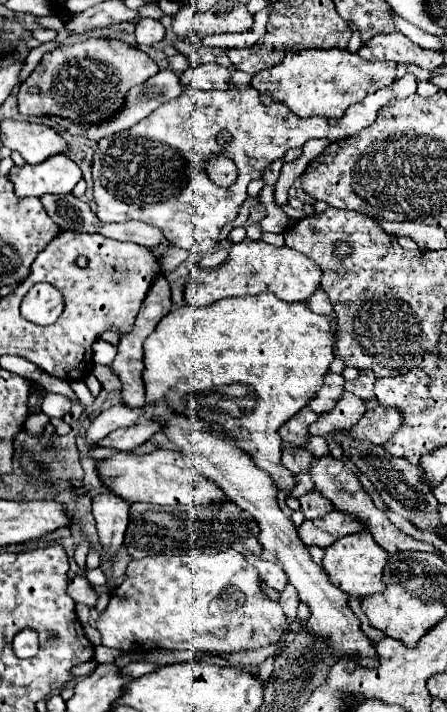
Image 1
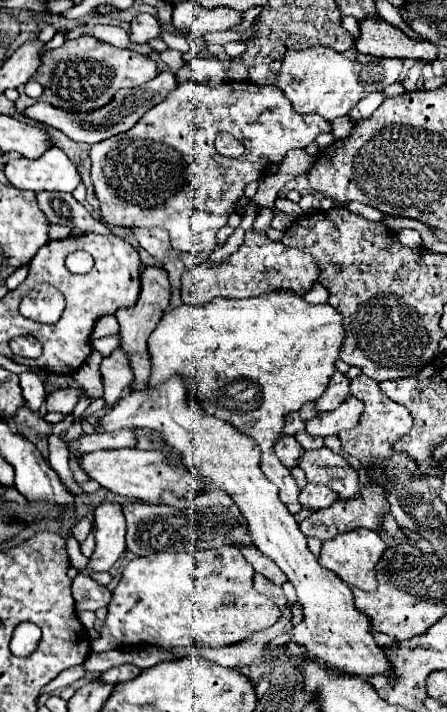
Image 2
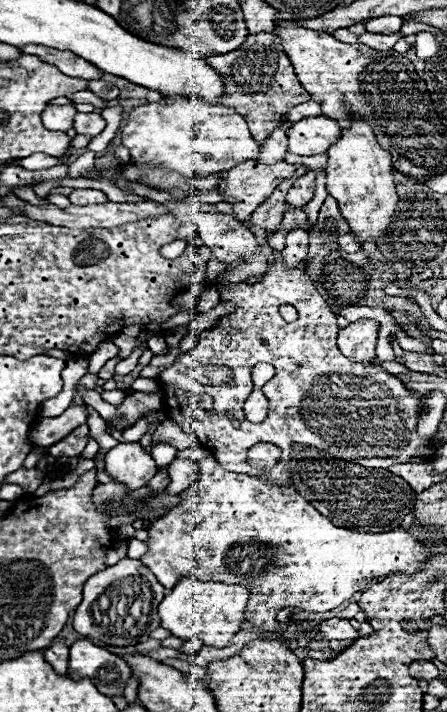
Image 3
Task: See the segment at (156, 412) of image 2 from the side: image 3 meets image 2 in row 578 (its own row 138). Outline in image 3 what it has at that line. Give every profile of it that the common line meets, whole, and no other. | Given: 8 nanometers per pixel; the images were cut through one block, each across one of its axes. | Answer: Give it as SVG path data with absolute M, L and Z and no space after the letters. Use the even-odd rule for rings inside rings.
M314 116L294 122L288 134L288 152L298 156L316 156L340 140L340 124L328 116Z

